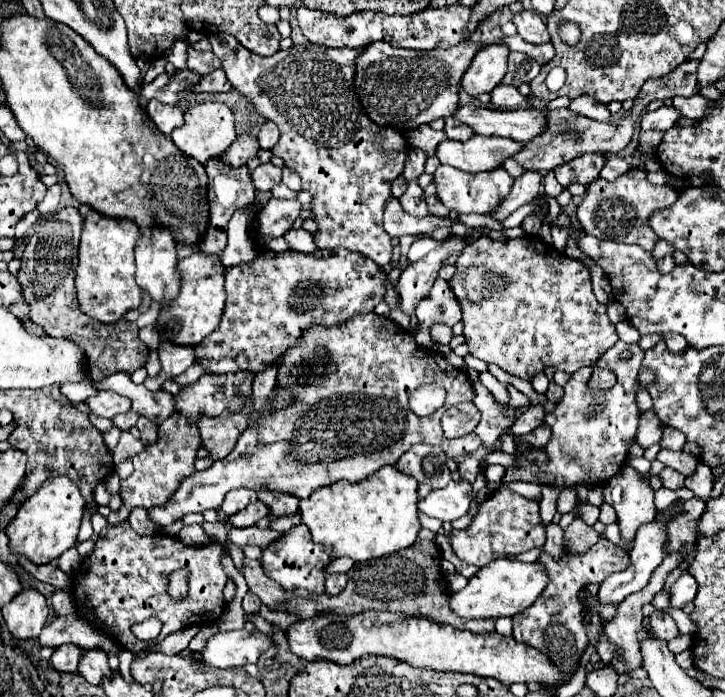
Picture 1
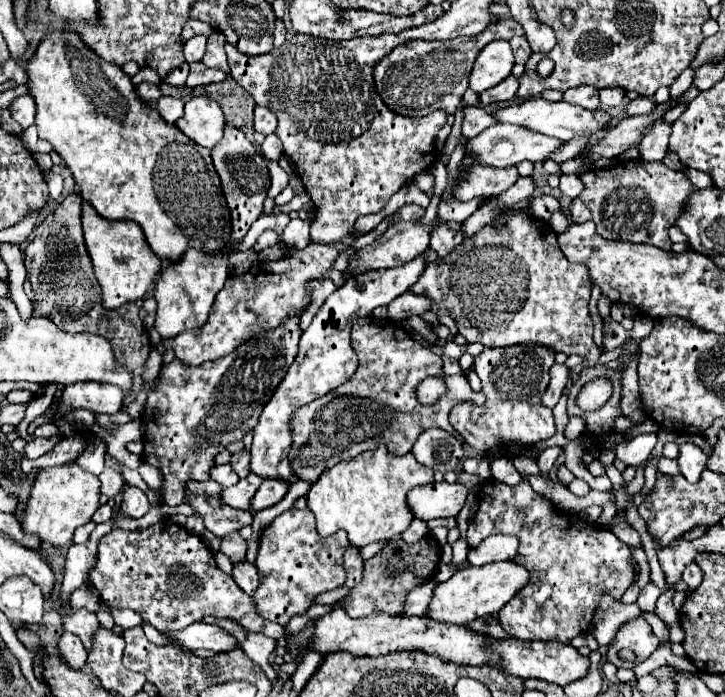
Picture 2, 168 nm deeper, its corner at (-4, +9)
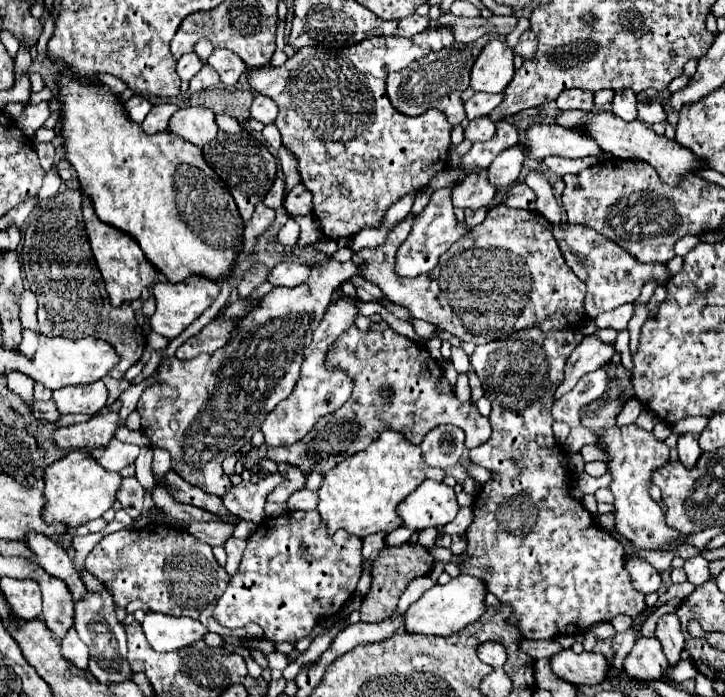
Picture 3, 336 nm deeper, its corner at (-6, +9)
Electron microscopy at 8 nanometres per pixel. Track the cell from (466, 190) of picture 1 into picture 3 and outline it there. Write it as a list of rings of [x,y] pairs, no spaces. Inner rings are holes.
[[[520,144],[500,152],[498,158],[490,166],[490,182],[492,182],[492,186],[496,186],[496,188],[512,186],[518,180],[520,172],[522,172],[524,158],[526,158],[526,154],[524,154],[524,148]]]

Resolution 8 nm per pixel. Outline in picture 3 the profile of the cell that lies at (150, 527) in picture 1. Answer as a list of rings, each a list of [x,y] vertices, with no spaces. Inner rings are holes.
[[[124,478],[120,490],[118,490],[118,502],[122,504],[124,512],[130,518],[138,518],[142,512],[142,500],[144,500],[144,488],[138,484],[136,478]]]

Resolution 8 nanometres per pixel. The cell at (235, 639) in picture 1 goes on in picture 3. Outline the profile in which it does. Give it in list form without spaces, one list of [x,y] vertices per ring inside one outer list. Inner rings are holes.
[[[150,612],[142,620],[142,632],[156,652],[172,652],[190,646],[204,638],[206,630],[192,618],[172,618],[160,612]]]

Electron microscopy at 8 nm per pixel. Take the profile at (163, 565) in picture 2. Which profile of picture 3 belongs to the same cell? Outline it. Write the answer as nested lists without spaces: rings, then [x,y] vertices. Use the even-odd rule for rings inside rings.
[[[152,522],[140,530],[118,530],[102,536],[102,540],[94,546],[94,550],[86,556],[84,566],[92,572],[100,582],[110,586],[114,594],[114,602],[126,608],[132,600],[144,600],[152,612],[162,612],[168,616],[188,616],[202,622],[210,632],[220,636],[234,638],[260,638],[260,626],[246,626],[240,630],[224,630],[214,616],[212,610],[216,600],[224,594],[230,576],[216,562],[212,548],[188,534],[180,526]]]

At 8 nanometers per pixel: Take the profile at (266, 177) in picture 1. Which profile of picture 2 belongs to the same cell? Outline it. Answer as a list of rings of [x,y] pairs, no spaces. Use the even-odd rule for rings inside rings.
[[[274,160],[268,162],[268,170],[270,170],[270,190],[268,190],[268,196],[274,198],[288,186],[288,174]]]

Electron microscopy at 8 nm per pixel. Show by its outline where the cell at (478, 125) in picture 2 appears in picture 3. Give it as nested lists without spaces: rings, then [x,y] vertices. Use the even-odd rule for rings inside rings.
[[[476,118],[468,124],[468,128],[464,130],[464,138],[470,140],[470,142],[484,142],[484,140],[490,140],[494,136],[494,130],[496,130],[496,124],[490,120],[490,118]]]

